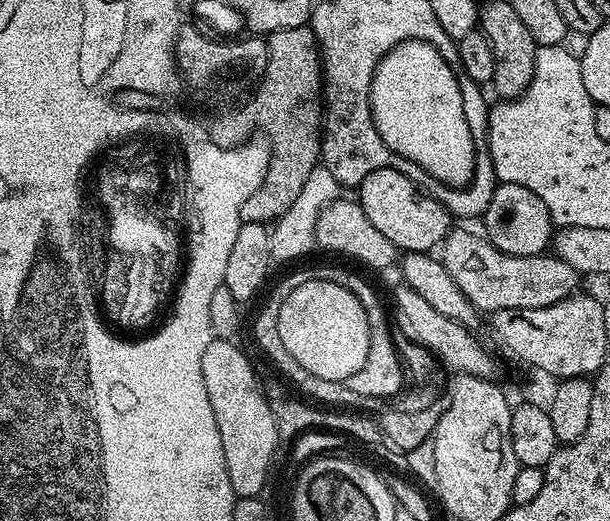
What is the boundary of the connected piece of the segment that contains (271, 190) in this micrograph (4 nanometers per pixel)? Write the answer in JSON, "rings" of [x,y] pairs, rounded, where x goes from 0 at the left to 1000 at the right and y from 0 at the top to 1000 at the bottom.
{"rings":[[[505,46],[492,48],[482,56],[459,56],[439,65],[441,119],[434,131],[439,146],[438,159],[428,165],[420,194],[407,207],[392,213],[379,230],[389,240],[395,255],[415,259],[420,248],[434,253],[433,269],[441,282],[441,342],[434,351],[434,363],[418,367],[418,374],[408,392],[397,401],[398,426],[446,428],[461,417],[484,382],[500,363],[503,336],[510,336],[513,324],[521,322],[526,309],[526,265],[530,261],[530,119],[523,100],[520,69],[513,65]]]}

